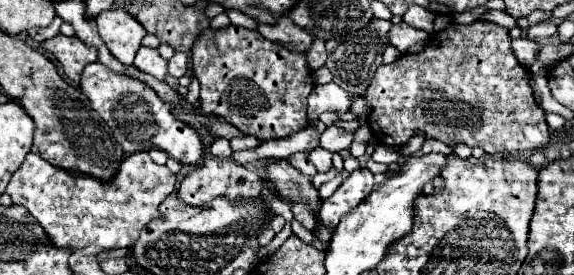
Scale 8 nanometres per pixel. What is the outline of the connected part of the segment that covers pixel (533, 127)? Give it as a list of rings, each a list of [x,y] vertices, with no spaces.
[[[481,20],[467,26],[451,24],[445,30],[431,34],[421,52],[403,54],[395,62],[377,68],[365,94],[365,100],[373,108],[369,128],[377,140],[387,146],[389,138],[393,140],[393,146],[403,146],[409,138],[423,134],[427,140],[435,138],[445,142],[451,150],[461,142],[469,148],[479,146],[487,154],[539,150],[549,142],[549,128],[545,124],[543,110],[535,102],[529,78],[529,70],[517,62],[511,50],[511,36],[507,28]]]

